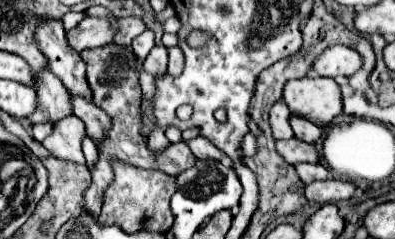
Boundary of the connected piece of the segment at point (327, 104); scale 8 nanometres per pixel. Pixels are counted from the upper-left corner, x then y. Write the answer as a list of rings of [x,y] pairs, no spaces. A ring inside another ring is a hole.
[[[303,77],[291,79],[283,87],[283,101],[291,113],[319,125],[329,125],[341,111],[341,89],[335,79]]]

